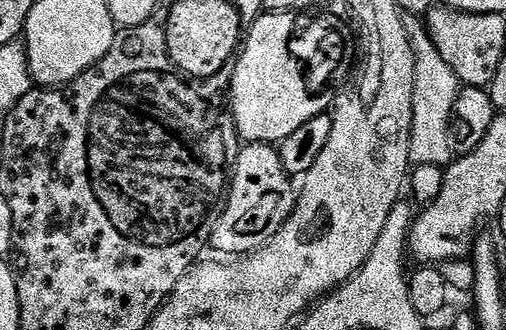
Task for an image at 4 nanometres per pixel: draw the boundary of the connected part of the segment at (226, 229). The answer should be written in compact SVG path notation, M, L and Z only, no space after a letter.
M251 143L242 146L237 152L237 164L231 172L229 199L225 202L223 213L213 230L212 250L222 251L225 254L222 256L225 257L244 257L260 249L267 241L271 241L271 237L279 233L279 229L293 212L295 187L293 191L289 183L292 183L291 176L283 169L281 153L276 146L268 143Z

